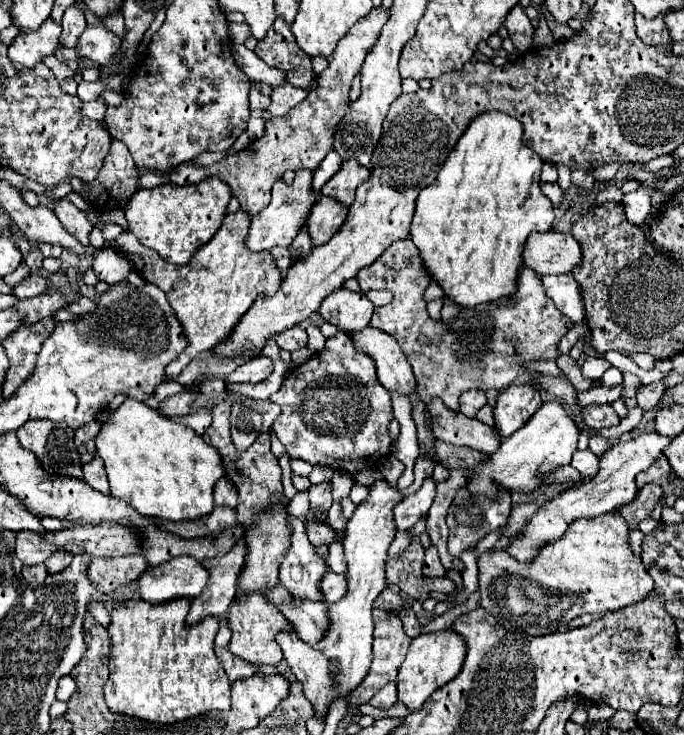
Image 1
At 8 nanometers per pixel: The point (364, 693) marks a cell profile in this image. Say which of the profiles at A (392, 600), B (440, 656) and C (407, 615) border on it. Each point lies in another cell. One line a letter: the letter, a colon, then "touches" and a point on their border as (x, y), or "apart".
A: touches (385, 609)
B: touches (403, 660)
C: touches (402, 626)

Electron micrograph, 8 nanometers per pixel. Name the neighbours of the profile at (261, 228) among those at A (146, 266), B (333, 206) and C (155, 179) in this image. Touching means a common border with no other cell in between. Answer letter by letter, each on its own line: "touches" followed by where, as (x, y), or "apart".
A: touches (245, 237)
B: touches (310, 210)
C: touches (270, 197)

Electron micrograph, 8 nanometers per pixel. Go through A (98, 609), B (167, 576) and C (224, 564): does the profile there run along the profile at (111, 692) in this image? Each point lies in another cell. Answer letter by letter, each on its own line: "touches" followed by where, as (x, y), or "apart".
A: touches (108, 619)
B: touches (165, 600)
C: touches (201, 619)

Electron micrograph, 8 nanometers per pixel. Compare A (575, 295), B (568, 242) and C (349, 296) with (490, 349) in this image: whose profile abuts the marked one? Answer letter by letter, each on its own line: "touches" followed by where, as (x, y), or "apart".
A: touches (554, 302)
B: touches (533, 270)
C: touches (370, 316)

